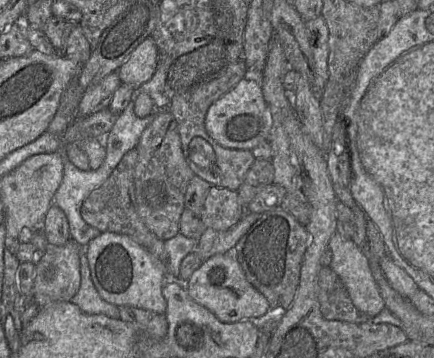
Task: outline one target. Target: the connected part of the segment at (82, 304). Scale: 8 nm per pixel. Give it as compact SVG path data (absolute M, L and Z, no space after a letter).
M79 246L81 283L78 292L70 299L70 302L76 304L85 314L103 314L110 318L119 319L118 307L105 301L93 284L86 256L88 246Z

